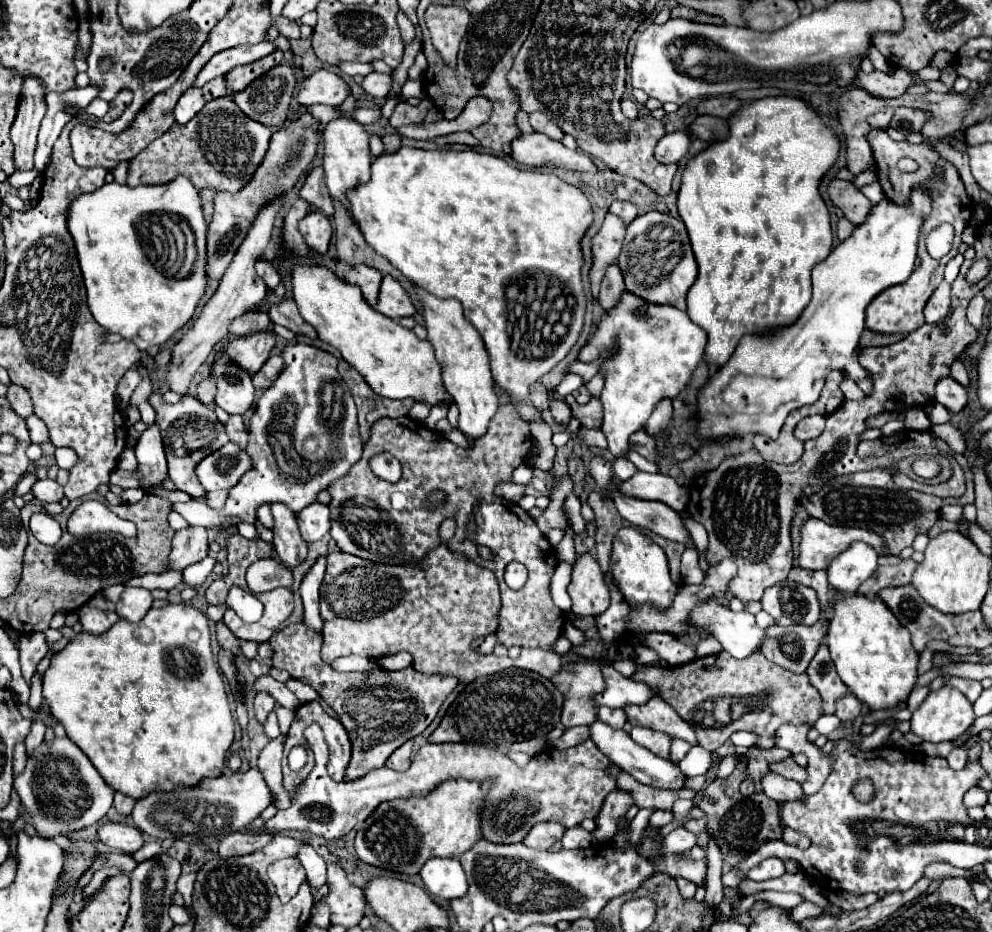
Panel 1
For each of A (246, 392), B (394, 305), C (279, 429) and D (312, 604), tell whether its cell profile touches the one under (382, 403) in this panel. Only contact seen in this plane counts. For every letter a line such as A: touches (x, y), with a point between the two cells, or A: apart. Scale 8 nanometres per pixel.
A: apart
B: apart
C: touches (353, 399)
D: apart

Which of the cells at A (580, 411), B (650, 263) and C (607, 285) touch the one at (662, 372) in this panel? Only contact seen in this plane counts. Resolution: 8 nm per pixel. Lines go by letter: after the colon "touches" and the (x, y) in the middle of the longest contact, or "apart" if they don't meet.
A: touches (602, 411)
B: touches (654, 302)
C: touches (618, 300)

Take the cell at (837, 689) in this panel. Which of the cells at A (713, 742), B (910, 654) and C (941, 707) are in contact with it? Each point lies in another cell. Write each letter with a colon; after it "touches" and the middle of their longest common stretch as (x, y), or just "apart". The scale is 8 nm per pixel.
A: touches (817, 690)
B: touches (835, 666)
C: apart

